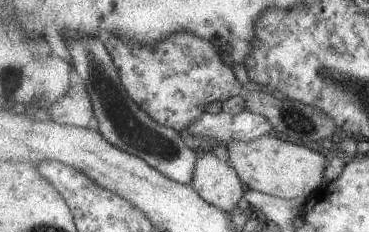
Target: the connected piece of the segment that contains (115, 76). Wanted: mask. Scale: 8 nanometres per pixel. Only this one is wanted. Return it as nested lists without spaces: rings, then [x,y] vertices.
[[[69,39],[65,43],[67,45],[64,46],[71,55],[76,75],[89,90],[95,104],[95,125],[102,136],[125,151],[144,157],[169,179],[182,184],[191,184],[196,171],[196,150],[191,151],[187,147],[187,143],[183,141],[184,136],[180,132],[173,127],[165,127],[157,123],[128,95],[106,45],[103,45],[101,41],[77,41],[77,39]]]

